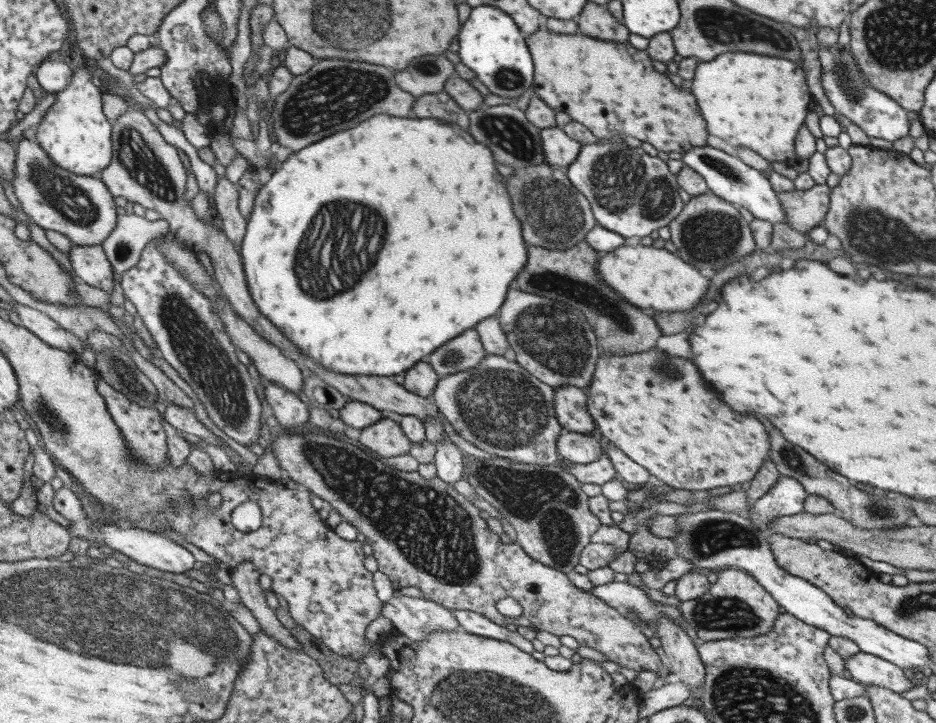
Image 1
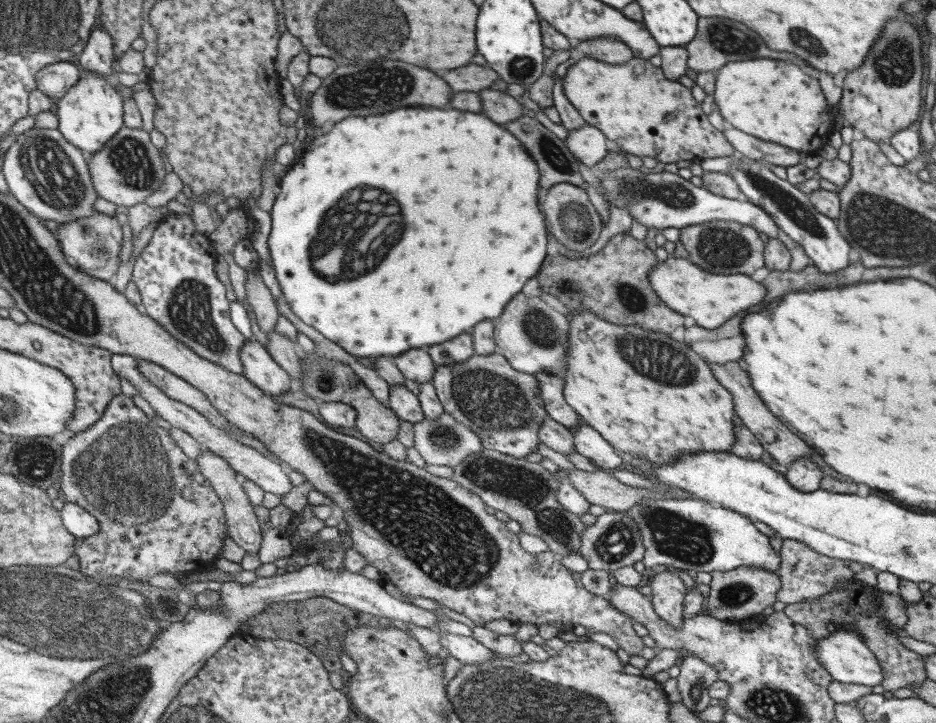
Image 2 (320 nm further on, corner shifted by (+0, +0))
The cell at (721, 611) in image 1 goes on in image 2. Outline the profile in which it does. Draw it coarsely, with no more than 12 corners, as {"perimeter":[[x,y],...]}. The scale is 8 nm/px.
{"perimeter":[[711,571],[703,613],[750,621],[776,601],[776,573]]}

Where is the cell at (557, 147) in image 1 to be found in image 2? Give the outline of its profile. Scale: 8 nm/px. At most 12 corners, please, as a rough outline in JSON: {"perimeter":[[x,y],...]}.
{"perimeter":[[585,124],[563,144],[591,168],[605,156],[605,135]]}

